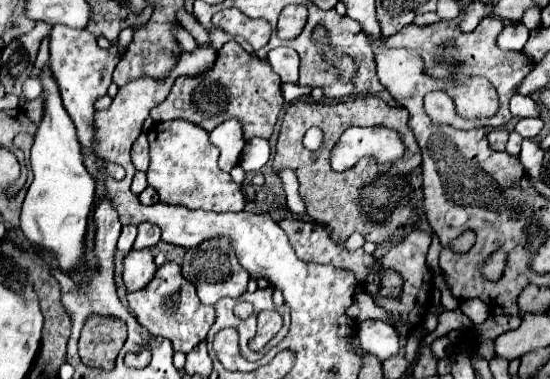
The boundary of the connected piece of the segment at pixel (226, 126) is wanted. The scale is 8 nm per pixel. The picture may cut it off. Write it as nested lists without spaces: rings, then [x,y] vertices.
[[[228,119],[220,123],[214,131],[210,131],[210,141],[220,149],[220,169],[230,171],[240,161],[240,153],[246,143],[242,123],[238,119]]]

